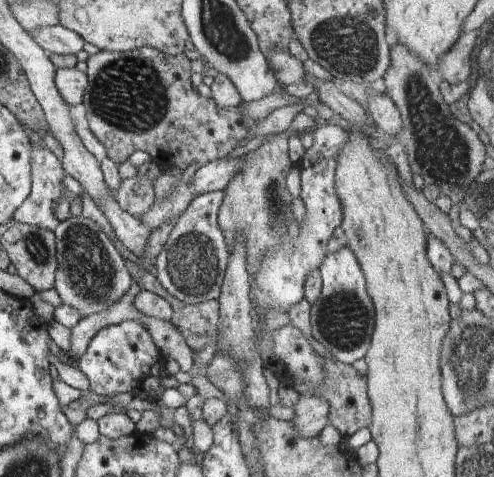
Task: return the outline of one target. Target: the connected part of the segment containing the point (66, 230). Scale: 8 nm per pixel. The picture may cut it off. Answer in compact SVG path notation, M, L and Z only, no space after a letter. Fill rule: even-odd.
M79 216L60 221L54 229L57 254L56 293L63 305L80 311L82 318L106 311L132 286L126 261L97 223Z

